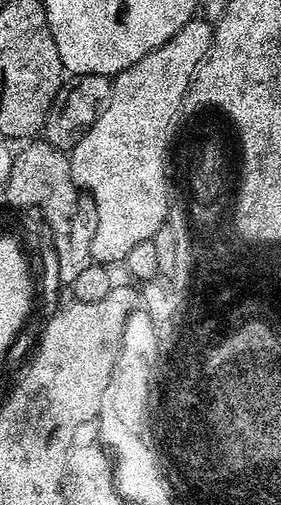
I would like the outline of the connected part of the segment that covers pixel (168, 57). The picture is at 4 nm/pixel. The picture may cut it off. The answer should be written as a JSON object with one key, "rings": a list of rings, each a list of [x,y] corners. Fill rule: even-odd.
{"rings":[[[200,19],[188,20],[186,26],[182,26],[182,30],[174,34],[174,38],[158,46],[158,50],[146,54],[146,58],[134,62],[134,66],[112,80],[112,93],[106,110],[102,110],[82,142],[78,142],[78,146],[71,150],[72,177],[76,187],[80,190],[88,188],[92,204],[96,207],[92,259],[105,266],[115,265],[115,260],[116,263],[124,261],[130,250],[134,250],[134,246],[152,239],[168,219],[168,138],[188,83],[192,80],[197,65],[203,61],[202,53],[212,46],[213,25]]]}

